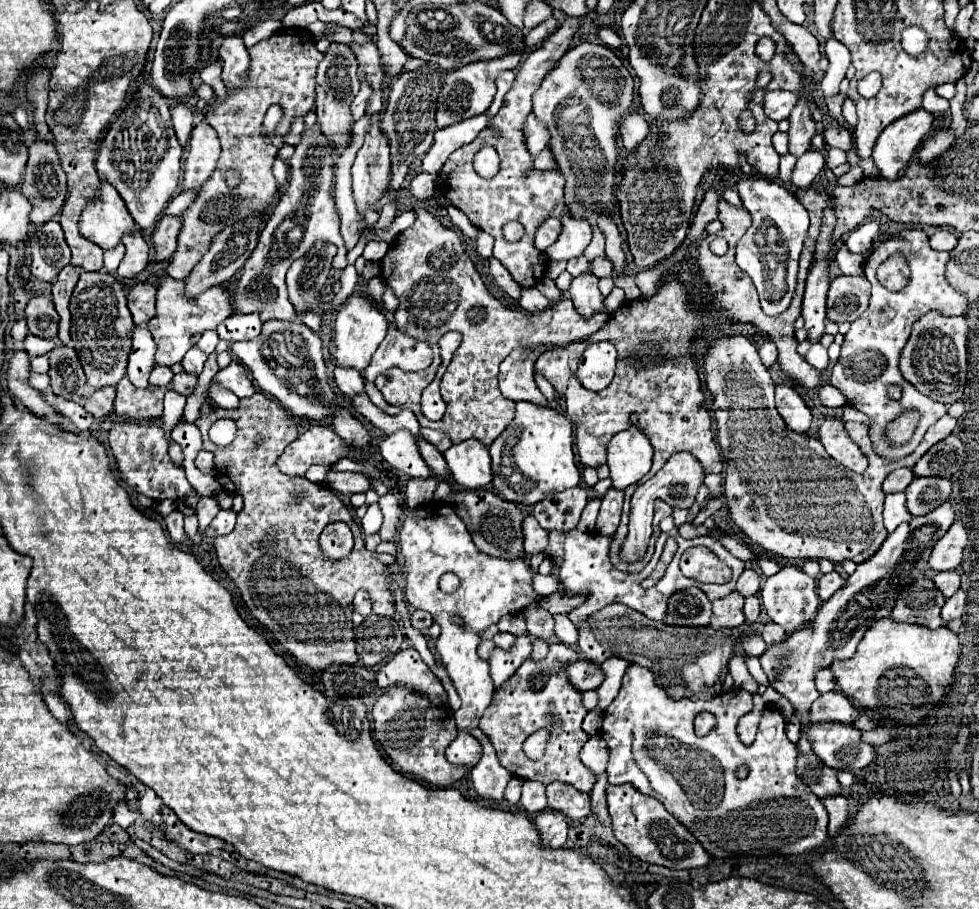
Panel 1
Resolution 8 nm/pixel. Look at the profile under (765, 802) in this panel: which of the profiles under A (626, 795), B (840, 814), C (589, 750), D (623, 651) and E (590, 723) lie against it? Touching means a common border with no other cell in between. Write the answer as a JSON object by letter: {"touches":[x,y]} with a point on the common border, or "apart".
{"A":{"touches":[669,813]},"B":{"touches":[828,818]},"C":{"touches":[607,749]},"D":{"touches":[682,699]},"E":{"touches":[602,722]}}

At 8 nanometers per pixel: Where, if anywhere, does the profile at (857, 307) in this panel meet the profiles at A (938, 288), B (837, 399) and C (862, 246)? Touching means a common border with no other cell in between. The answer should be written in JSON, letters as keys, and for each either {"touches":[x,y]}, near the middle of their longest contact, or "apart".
{"A":{"touches":[868,299]},"B":"apart","C":"apart"}

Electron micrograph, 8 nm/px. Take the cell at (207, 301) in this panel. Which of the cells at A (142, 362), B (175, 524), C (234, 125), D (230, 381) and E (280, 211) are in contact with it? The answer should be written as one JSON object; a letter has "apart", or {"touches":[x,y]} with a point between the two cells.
{"A":{"touches":[154,344]},"B":"apart","C":{"touches":[175,278]},"D":"apart","E":{"touches":[232,302]}}

